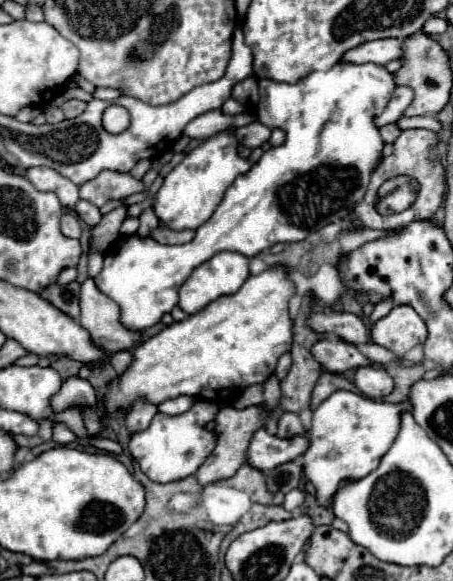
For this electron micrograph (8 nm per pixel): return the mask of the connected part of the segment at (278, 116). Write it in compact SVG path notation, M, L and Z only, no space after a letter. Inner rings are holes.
M346 61L336 63L328 71L314 71L308 77L300 79L294 85L276 83L272 79L260 79L260 103L258 103L258 121L264 125L278 127L286 133L286 139L280 147L268 149L258 163L252 165L248 173L242 173L226 191L222 203L214 215L196 229L196 235L190 243L184 245L162 245L152 237L122 237L120 245L114 245L104 253L104 269L94 279L96 287L114 299L122 309L122 323L128 329L144 331L160 321L164 313L170 313L178 303L178 289L184 285L190 273L206 263L214 253L236 251L246 257L276 245L304 241L310 233L318 231L328 223L336 223L348 217L354 211L368 189L370 175L382 161L382 137L374 125L374 117L386 109L392 91L396 89L392 73L382 65L350 65Z

